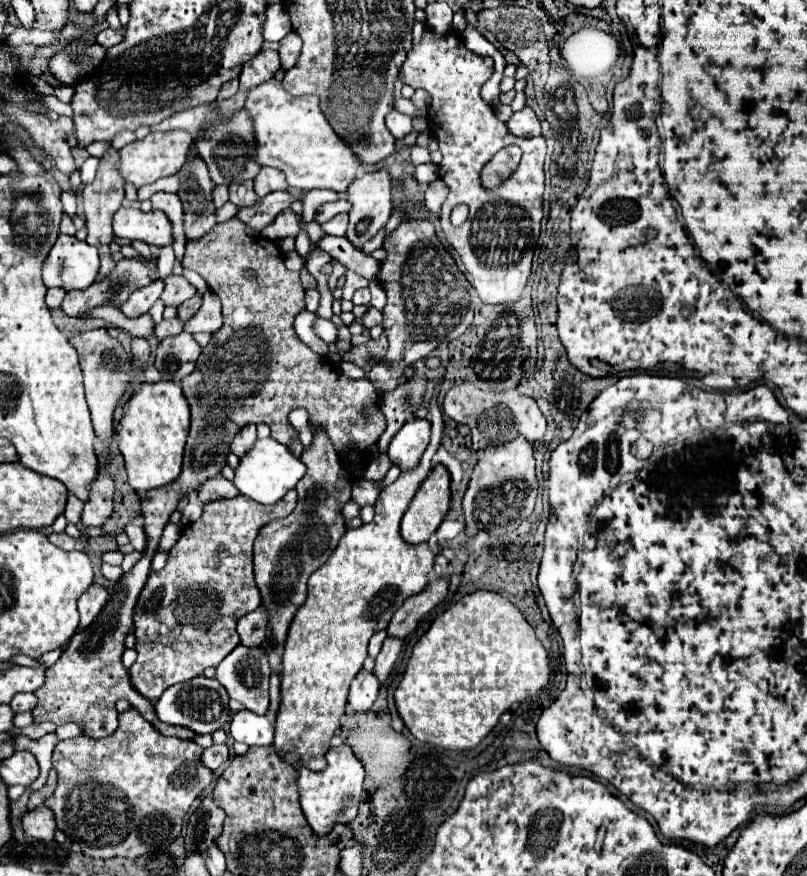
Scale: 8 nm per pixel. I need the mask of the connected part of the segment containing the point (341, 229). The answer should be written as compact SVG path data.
M338 214L322 226L326 234L334 234L334 236L346 236L346 228L348 228L348 214Z

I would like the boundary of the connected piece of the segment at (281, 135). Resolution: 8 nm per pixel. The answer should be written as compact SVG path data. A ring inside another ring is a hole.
M278 80L264 82L250 90L246 108L254 118L256 142L258 142L258 164L272 166L286 174L290 186L300 190L328 188L334 192L346 192L348 186L364 170L364 162L352 152L350 144L340 138L328 124L320 110L316 96L292 96Z

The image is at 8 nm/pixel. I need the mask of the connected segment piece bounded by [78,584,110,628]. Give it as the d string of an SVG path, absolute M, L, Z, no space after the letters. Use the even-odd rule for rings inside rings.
M90 586L86 594L82 594L82 600L78 600L78 610L80 610L80 628L90 626L90 622L104 610L108 602L108 592L104 586Z

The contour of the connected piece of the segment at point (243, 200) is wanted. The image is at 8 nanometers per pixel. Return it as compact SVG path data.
M240 182L240 184L230 184L230 200L236 206L252 206L258 200L258 194L254 192L252 182Z

